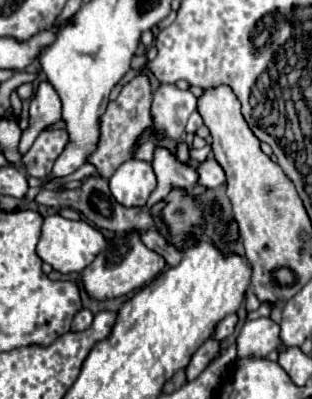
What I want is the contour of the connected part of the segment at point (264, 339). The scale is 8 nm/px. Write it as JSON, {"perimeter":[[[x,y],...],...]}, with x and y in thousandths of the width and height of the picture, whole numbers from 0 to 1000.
{"perimeter":[[[869,797],[792,802],[760,837],[760,897],[849,897],[869,877],[894,872],[894,812]]]}

